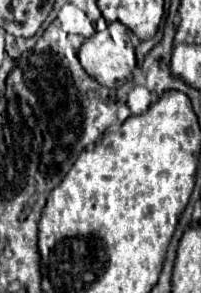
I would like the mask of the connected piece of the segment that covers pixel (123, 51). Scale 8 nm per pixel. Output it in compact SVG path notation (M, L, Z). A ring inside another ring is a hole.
M117 21L111 23L105 31L97 31L93 37L89 37L81 45L77 57L83 65L83 69L105 87L121 87L137 65L135 47L131 43L131 31L123 23L117 23Z

